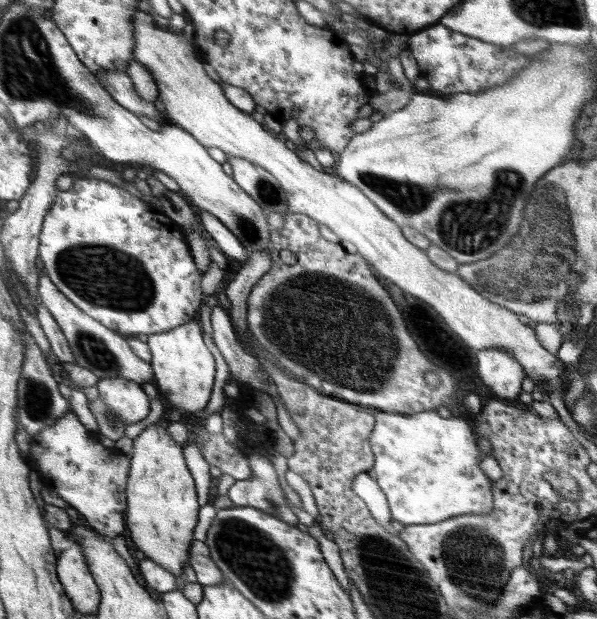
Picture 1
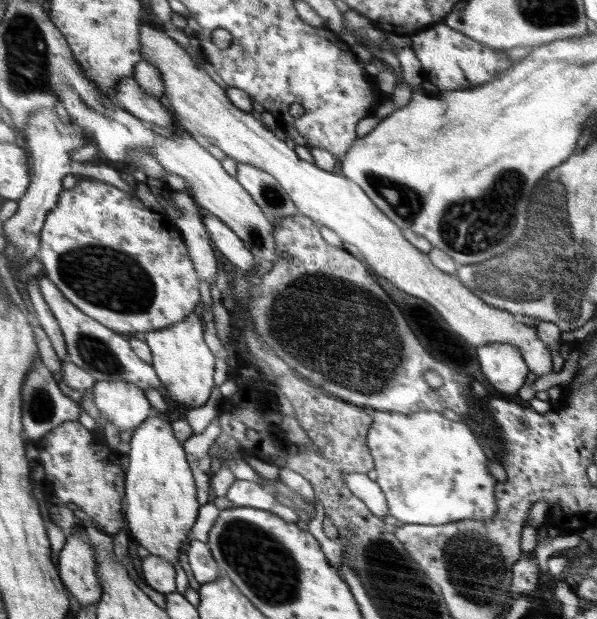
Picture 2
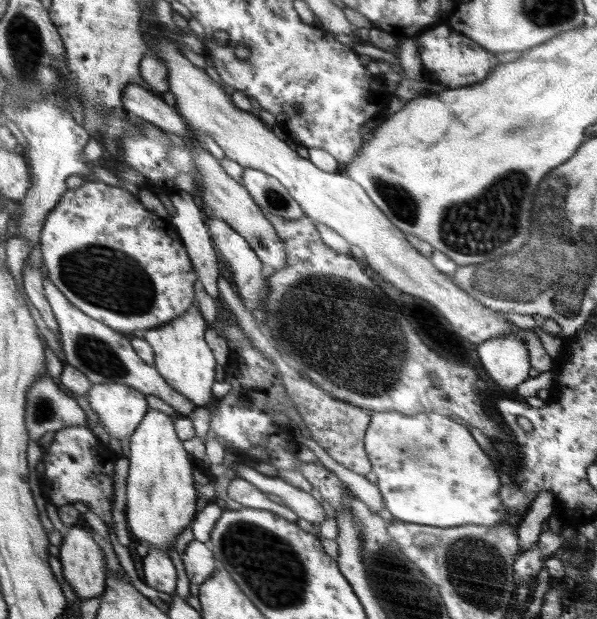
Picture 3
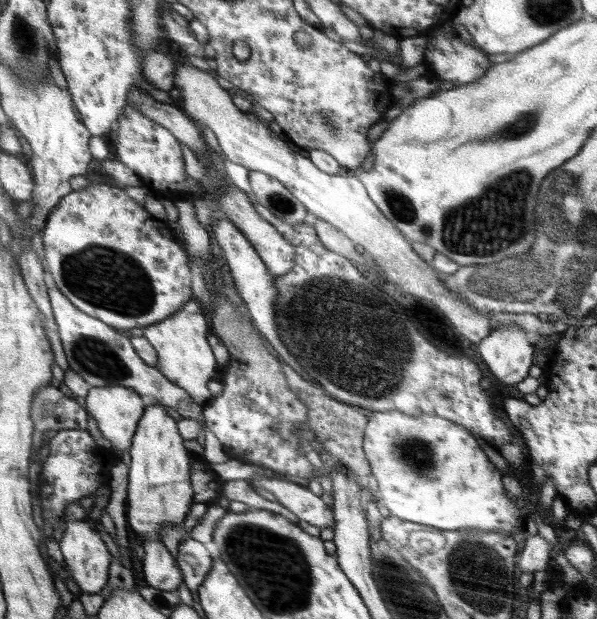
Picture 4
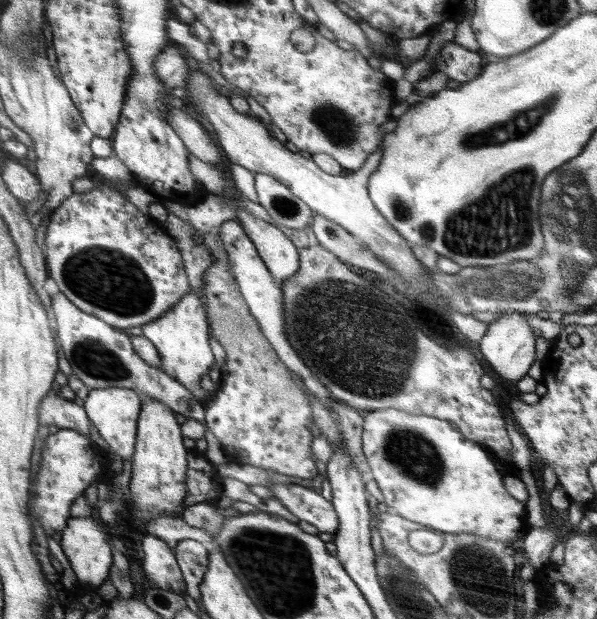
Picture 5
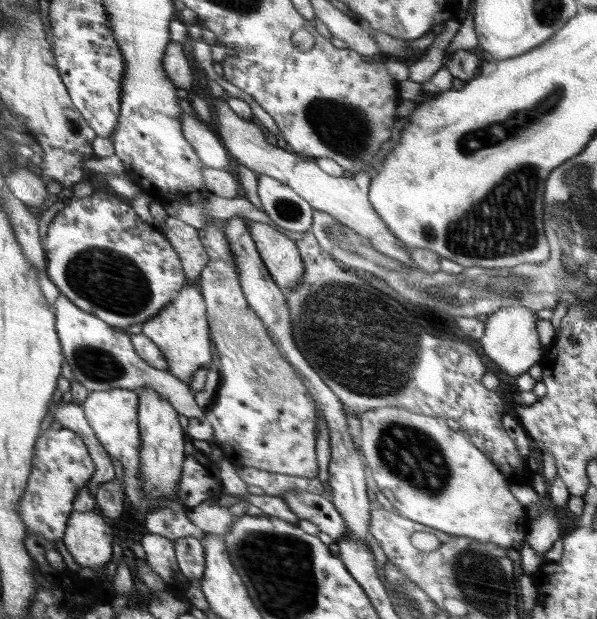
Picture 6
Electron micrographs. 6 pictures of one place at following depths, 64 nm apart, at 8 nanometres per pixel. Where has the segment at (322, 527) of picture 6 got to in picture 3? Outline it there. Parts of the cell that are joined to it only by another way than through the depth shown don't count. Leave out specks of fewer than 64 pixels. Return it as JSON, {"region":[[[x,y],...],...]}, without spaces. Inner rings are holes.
{"region":[[[242,460],[238,463],[237,476],[240,479],[251,482],[262,492],[278,495],[300,518],[309,520],[312,524],[320,524],[326,518],[324,509],[310,493],[294,487],[278,476],[266,477],[265,474],[260,474],[255,468],[250,467],[246,461]]]}

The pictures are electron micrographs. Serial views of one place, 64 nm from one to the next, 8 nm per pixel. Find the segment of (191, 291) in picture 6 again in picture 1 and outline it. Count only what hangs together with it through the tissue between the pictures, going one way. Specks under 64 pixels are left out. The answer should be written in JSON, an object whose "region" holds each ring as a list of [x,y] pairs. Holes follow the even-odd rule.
{"region":[[[190,320],[170,331],[148,335],[148,346],[151,353],[150,365],[153,368],[155,386],[162,398],[166,398],[172,406],[189,412],[202,410],[210,400],[214,384],[215,360],[202,340],[202,326],[198,320]]]}

